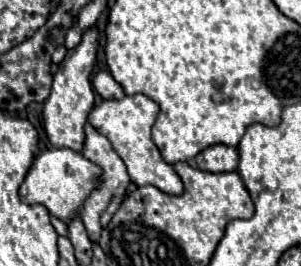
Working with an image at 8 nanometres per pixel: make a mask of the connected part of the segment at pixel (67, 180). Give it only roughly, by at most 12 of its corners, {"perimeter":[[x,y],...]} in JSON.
{"perimeter":[[71,148],[43,150],[21,196],[73,220],[103,170]]}

